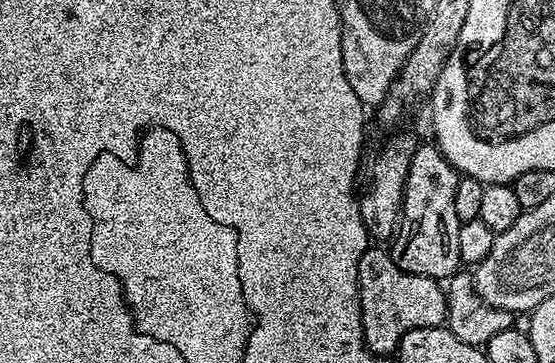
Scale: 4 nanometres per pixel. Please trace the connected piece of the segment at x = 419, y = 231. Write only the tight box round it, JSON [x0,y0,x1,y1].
[388,144,460,280]

